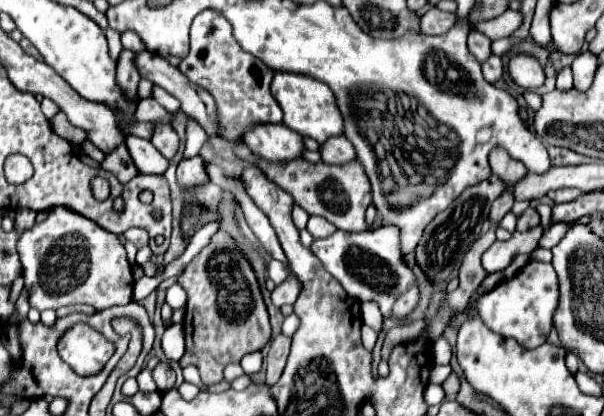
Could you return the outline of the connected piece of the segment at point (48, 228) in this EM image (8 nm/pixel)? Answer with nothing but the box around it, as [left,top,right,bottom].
[16,207,132,311]

